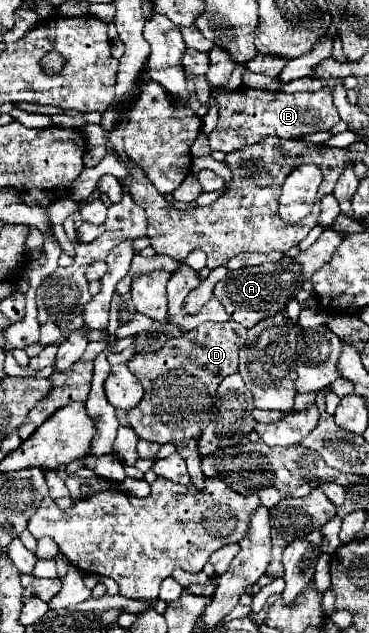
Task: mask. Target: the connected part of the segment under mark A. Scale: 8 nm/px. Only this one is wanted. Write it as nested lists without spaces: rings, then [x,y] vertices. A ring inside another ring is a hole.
[[[327,229],[307,251],[299,253],[295,259],[283,257],[277,263],[265,263],[255,267],[243,267],[239,271],[229,271],[227,277],[215,285],[215,297],[225,305],[225,311],[233,321],[251,329],[261,319],[283,311],[287,303],[295,299],[301,285],[309,281],[317,269],[321,269],[325,263],[331,261],[333,253],[337,251],[337,245],[341,245],[343,239],[345,239],[345,233]]]

